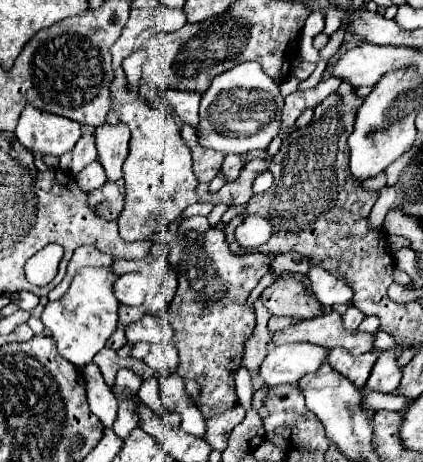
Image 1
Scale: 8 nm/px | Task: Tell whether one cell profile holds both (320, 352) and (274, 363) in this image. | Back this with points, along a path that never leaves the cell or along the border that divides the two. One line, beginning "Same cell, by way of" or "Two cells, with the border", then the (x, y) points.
Same cell, by way of (297, 358)

